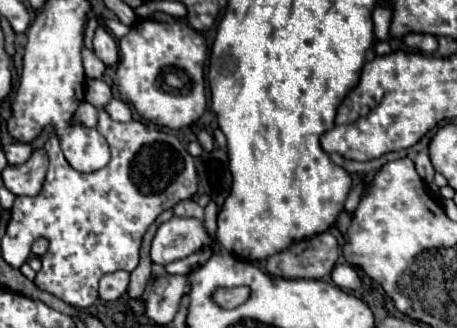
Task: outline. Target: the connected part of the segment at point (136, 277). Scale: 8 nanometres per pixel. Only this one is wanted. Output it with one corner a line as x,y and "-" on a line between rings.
167,209
165,213
161,213
161,215
157,217
157,221
147,229
147,233
145,233
145,237
143,237
141,261
139,261
137,269
131,273
131,283
129,283
129,289
127,289
127,295
129,295
131,299
141,299
141,295
143,295
145,283
147,283
147,279
151,277
151,265
153,265
153,263
151,263
151,257
149,257
149,247
151,247
153,235
155,235
157,227
159,227
161,223
169,221
171,217
173,217
173,211
171,211
171,209

